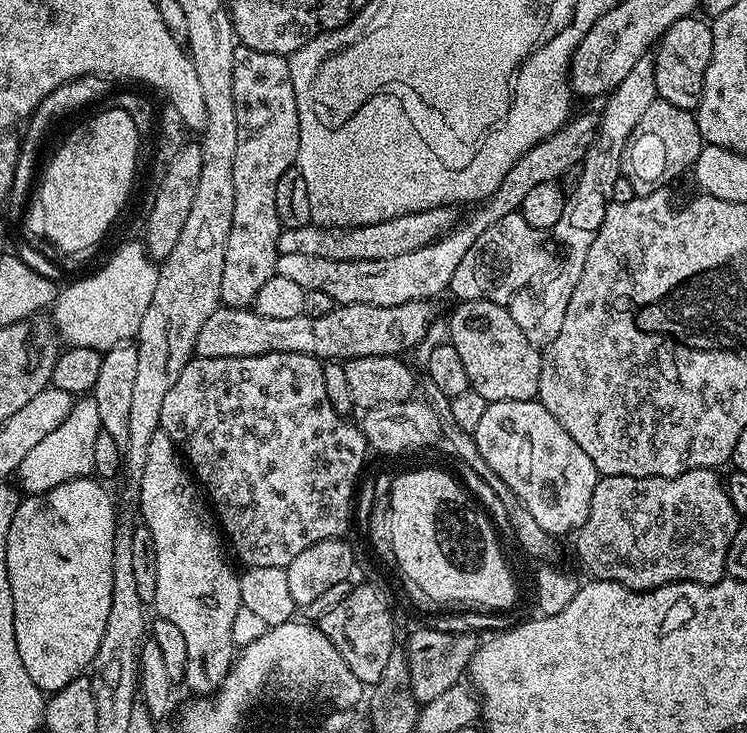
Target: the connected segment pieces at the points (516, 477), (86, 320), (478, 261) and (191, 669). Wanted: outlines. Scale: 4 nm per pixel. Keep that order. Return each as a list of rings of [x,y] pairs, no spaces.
[[[539,399],[488,404],[474,435],[478,450],[491,469],[518,494],[542,529],[552,537],[561,538],[567,532],[575,533],[583,526],[590,514],[590,498],[594,498],[594,486],[598,479],[596,467],[590,458],[586,458],[586,450],[582,450],[582,446],[578,446],[578,442],[566,434],[562,422],[558,422],[558,418],[554,418],[554,414],[550,414]]]
[[[143,243],[122,245],[97,272],[74,281],[69,288],[59,289],[56,303],[50,309],[50,319],[56,325],[56,335],[65,345],[73,348],[86,346],[90,350],[98,350],[101,354],[109,352],[114,346],[131,341],[142,326],[142,314],[146,314],[150,298],[154,298],[154,286],[158,286],[159,273],[157,261],[149,256]]]
[[[519,212],[506,214],[506,218],[498,218],[494,226],[489,226],[483,234],[478,234],[470,254],[454,270],[454,278],[450,278],[451,295],[461,300],[489,300],[495,304],[507,305],[540,272],[540,264],[544,256],[540,240],[545,233],[538,231]]]
[[[164,431],[156,432],[150,438],[147,455],[146,471],[142,474],[138,511],[144,515],[141,516],[142,523],[150,530],[154,538],[154,550],[158,554],[158,587],[154,590],[155,615],[161,620],[178,626],[180,633],[186,637],[186,674],[183,683],[188,684],[192,694],[207,698],[219,690],[226,674],[232,669],[233,659],[238,652],[232,642],[232,635],[234,634],[234,614],[238,614],[241,608],[240,578],[237,569],[232,569],[220,553],[222,536],[218,531],[218,521],[211,507],[206,503],[201,489],[194,483],[174,441]]]

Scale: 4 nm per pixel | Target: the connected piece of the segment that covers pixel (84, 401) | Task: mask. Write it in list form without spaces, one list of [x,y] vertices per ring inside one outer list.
[[[80,398],[73,403],[70,414],[58,430],[53,430],[22,458],[18,469],[19,487],[25,493],[37,496],[46,490],[54,490],[54,486],[62,486],[62,482],[82,480],[93,475],[94,441],[102,431],[98,418],[98,406],[91,398]]]

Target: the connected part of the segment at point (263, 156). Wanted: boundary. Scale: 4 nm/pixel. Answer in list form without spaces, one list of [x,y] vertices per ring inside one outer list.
[[[238,46],[234,50],[234,114],[238,114],[238,150],[234,150],[234,218],[230,218],[230,234],[226,238],[226,258],[222,262],[220,302],[224,306],[248,306],[255,301],[258,290],[276,275],[276,243],[282,231],[274,194],[278,178],[296,163],[301,138],[298,102],[294,82],[290,78],[288,57],[266,54]]]

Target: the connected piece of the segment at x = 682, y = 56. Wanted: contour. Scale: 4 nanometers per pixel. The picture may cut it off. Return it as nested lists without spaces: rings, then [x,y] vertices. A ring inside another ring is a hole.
[[[693,14],[678,18],[664,31],[654,48],[654,82],[656,95],[674,106],[694,110],[700,105],[706,66],[712,57],[712,26],[707,19]],[[700,19],[700,20],[699,20]]]

